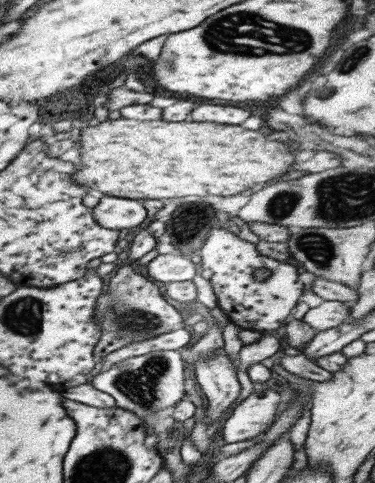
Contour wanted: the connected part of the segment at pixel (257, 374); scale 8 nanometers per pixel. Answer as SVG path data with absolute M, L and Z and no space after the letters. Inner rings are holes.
M262 362L252 363L247 369L248 378L258 389L237 405L225 421L222 435L226 444L253 438L274 423L282 396L268 386L272 379L270 370Z

